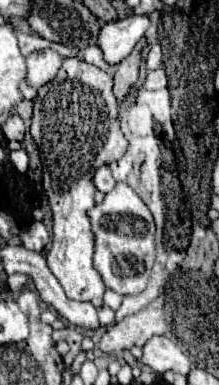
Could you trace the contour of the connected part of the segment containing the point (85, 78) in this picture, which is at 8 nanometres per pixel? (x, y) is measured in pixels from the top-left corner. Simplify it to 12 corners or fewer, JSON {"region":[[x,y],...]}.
{"region":[[78,59],[38,89],[30,133],[54,215],[48,267],[102,307],[94,171],[128,147],[112,77]]}

